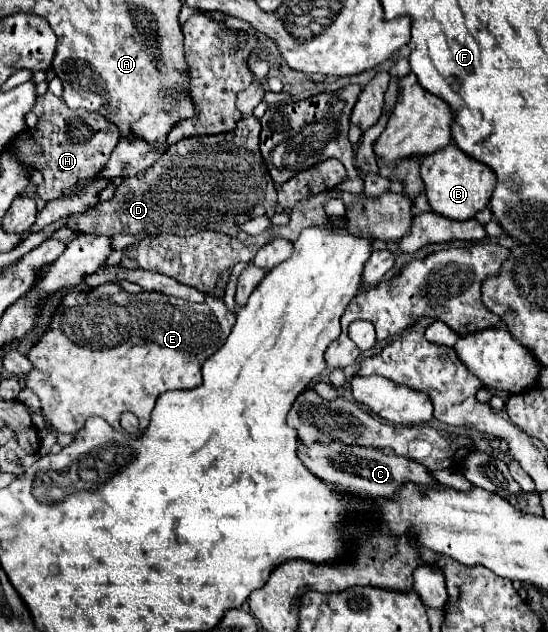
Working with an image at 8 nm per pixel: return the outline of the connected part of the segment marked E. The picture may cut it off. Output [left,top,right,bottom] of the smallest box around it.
[25,283,235,449]

